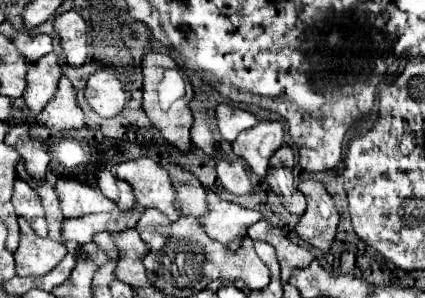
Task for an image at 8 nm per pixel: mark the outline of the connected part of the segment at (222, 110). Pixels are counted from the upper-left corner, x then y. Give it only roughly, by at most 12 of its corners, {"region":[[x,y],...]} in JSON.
{"region":[[232,103],[216,107],[218,131],[232,143],[258,123],[256,115]]}

